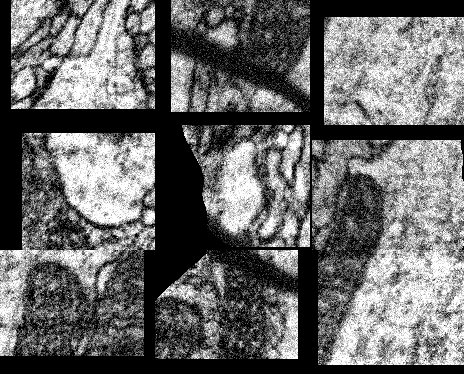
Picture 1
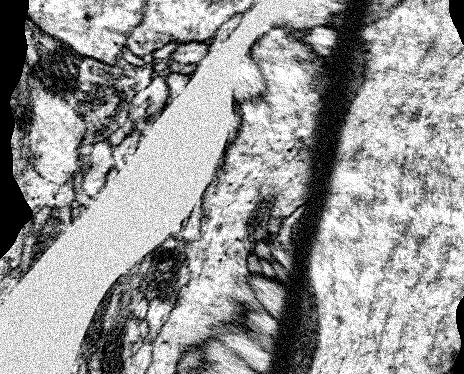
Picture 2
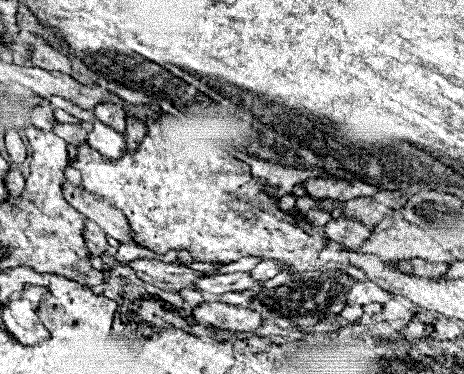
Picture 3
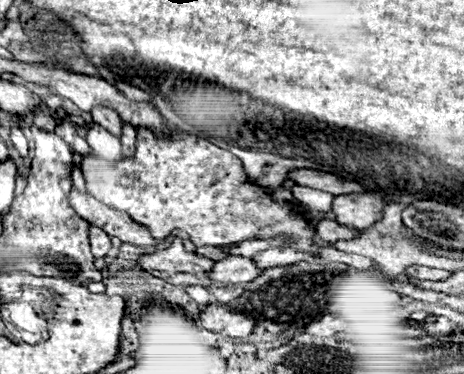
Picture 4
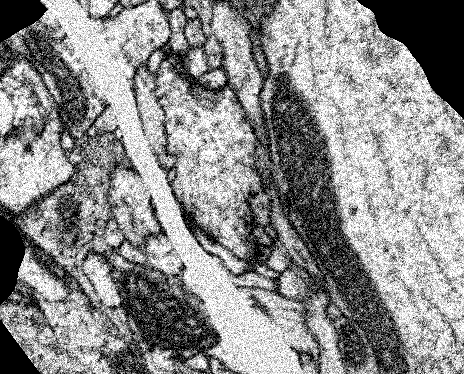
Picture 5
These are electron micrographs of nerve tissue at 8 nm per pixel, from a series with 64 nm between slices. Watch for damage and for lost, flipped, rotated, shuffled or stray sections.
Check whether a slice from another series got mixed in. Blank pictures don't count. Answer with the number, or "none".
none

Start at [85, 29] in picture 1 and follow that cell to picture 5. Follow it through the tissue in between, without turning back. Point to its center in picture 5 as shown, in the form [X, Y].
[149, 130]

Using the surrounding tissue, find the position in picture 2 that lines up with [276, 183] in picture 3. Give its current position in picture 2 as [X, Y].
[273, 237]

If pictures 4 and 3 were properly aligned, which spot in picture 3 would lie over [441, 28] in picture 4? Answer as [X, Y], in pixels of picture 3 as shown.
[424, 31]

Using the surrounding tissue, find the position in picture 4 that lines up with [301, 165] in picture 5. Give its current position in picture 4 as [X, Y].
[251, 130]

